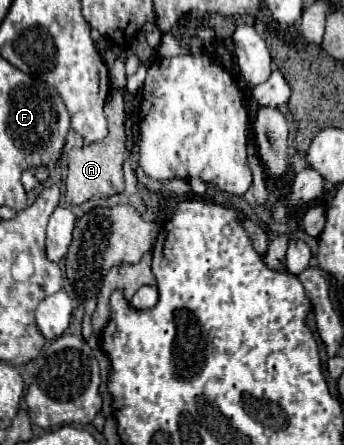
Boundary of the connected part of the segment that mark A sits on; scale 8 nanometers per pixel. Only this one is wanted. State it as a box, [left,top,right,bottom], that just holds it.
[66,92,126,204]

